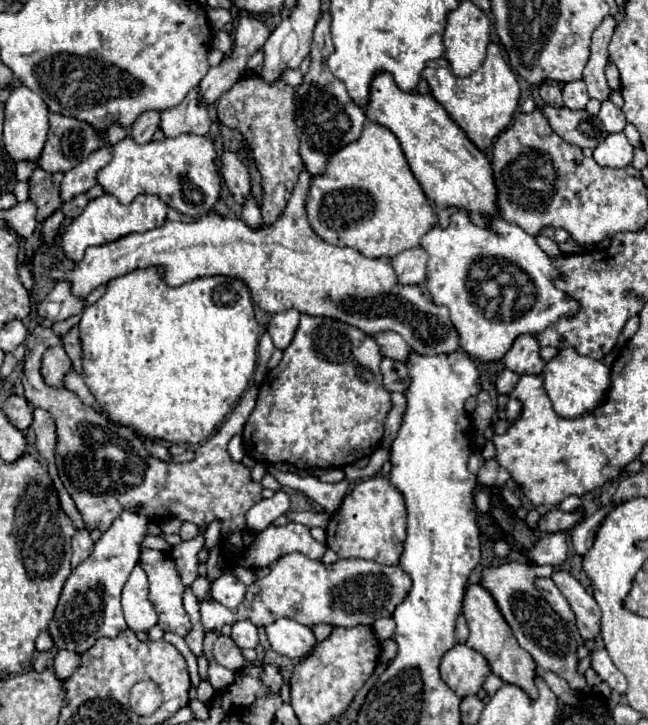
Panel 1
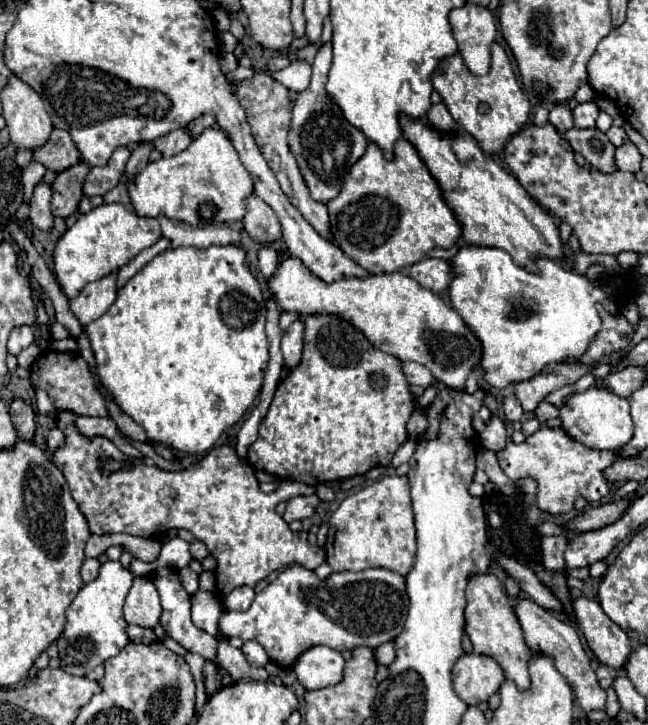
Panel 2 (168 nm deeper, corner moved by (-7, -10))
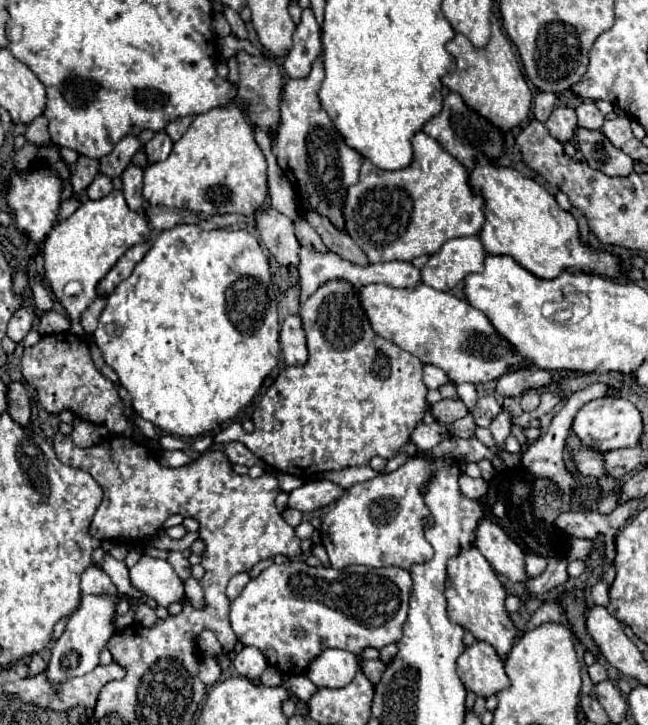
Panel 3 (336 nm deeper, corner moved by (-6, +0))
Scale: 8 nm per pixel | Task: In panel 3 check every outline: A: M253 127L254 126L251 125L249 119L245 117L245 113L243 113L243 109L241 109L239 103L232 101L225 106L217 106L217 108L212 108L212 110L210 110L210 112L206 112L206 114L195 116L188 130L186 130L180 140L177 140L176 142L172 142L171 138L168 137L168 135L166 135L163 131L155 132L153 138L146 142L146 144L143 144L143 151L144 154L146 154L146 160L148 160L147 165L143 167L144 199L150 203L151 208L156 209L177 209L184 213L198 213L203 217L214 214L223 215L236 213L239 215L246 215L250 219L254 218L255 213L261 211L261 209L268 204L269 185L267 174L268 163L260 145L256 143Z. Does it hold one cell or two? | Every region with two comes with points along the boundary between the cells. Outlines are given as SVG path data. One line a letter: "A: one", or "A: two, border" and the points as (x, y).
A: two, border (173, 142), (169, 153), (164, 159), (147, 165)

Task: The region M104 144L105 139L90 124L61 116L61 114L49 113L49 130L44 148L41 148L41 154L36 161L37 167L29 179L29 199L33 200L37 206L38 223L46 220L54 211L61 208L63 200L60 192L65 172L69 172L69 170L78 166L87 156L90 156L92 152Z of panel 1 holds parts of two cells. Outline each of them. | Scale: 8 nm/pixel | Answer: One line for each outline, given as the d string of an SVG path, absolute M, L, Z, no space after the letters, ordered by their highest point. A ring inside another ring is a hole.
M49 113L49 130L37 167L52 174L69 172L104 144L105 139L90 124Z
M36 167L29 179L30 191L29 199L37 206L37 221L41 223L51 216L54 211L61 208L63 200L61 199L61 183L65 173L45 172L44 169Z

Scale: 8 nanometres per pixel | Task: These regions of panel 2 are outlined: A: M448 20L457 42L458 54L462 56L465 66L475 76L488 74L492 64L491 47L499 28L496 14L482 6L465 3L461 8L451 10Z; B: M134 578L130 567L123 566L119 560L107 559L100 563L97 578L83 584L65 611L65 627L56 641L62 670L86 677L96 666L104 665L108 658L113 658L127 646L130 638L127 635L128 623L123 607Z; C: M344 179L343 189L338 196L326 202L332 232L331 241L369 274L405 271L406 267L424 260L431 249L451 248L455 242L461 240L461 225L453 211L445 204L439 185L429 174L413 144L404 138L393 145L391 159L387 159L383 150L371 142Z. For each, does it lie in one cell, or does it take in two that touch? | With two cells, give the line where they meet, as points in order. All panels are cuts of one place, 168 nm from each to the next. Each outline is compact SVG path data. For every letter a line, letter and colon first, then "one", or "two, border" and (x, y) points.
A: one
B: one
C: one

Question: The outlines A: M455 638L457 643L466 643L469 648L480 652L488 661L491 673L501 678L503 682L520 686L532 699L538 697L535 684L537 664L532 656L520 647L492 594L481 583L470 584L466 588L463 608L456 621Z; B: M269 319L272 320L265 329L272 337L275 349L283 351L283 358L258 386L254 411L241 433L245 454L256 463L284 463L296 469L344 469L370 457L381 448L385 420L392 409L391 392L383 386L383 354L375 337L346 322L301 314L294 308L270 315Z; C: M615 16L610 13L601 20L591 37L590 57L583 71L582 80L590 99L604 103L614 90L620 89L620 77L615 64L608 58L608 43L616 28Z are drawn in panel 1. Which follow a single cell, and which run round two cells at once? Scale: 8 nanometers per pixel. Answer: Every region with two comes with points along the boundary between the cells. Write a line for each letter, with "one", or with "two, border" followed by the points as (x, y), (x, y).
A: two, border (460, 613), (464, 616), (468, 628), (466, 642)
B: two, border (301, 314), (291, 341), (282, 350)
C: two, border (609, 61), (603, 69), (603, 74), (606, 79), (605, 82), (613, 90)

